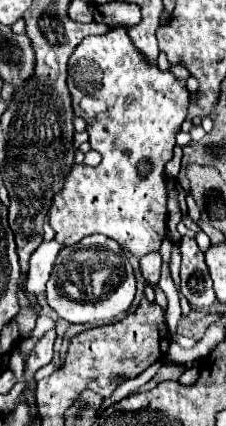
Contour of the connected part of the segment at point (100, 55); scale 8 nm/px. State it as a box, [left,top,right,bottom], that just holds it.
[48,25,188,259]

